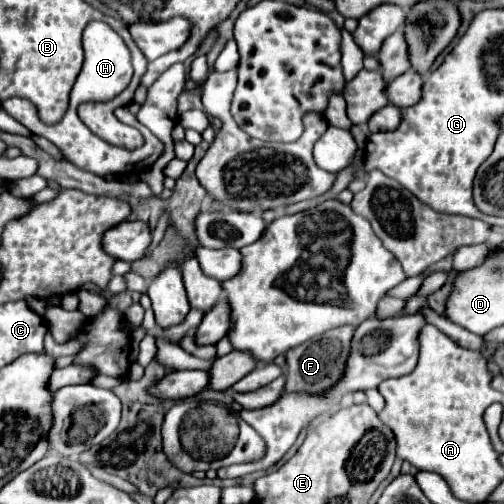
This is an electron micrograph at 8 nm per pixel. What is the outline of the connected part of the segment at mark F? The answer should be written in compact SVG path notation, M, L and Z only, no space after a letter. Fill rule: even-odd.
M340 326L340 328L328 330L326 334L322 334L312 342L306 342L288 350L286 352L286 362L288 362L286 392L308 392L308 394L328 392L344 376L354 330L356 330L354 326Z

